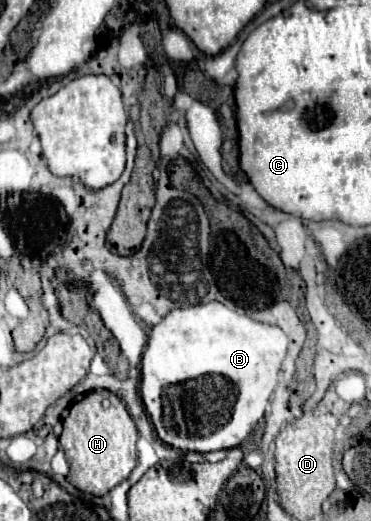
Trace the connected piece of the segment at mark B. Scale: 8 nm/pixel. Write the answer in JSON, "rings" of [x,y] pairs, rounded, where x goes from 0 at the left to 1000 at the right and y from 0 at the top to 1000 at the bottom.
{"rings":[[[590,578],[461,593],[407,631],[380,689],[380,766],[423,839],[499,869],[639,858],[709,804],[768,674],[774,647],[752,628],[644,605]]]}

